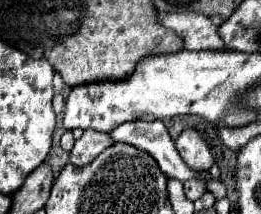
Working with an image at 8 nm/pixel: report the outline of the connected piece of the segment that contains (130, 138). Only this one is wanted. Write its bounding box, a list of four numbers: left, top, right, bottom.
[109,120,225,198]

